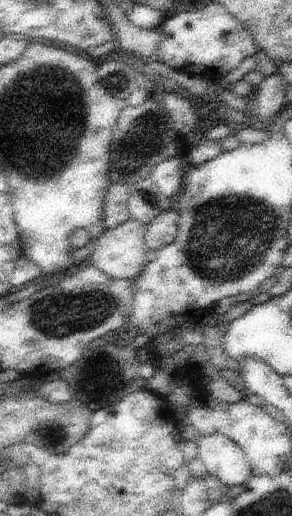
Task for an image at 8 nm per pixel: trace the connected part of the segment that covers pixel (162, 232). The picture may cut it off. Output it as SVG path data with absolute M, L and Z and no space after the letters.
M174 206L163 211L151 224L148 224L145 241L149 249L160 251L170 245L178 235L178 223L180 223L180 213Z

